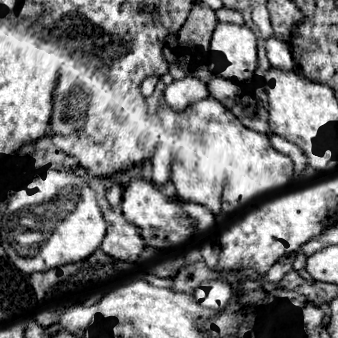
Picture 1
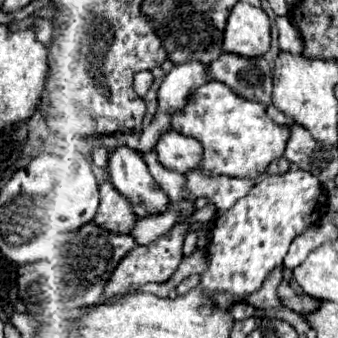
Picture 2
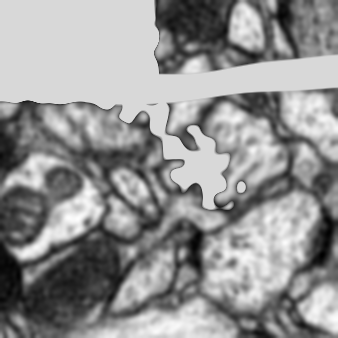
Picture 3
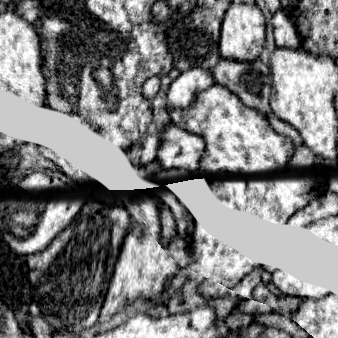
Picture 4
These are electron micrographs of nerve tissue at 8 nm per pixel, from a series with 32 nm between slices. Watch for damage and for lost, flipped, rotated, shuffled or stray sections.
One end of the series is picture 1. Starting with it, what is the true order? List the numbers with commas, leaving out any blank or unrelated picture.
1, 4, 2, 3

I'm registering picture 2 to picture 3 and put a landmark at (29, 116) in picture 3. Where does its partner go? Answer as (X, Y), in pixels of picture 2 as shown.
(43, 115)

